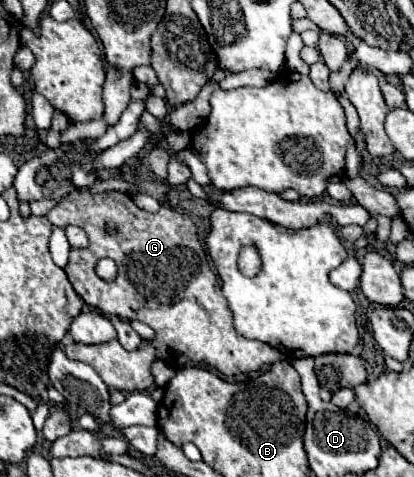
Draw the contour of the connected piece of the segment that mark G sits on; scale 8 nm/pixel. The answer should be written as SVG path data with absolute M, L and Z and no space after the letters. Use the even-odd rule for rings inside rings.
M73 190L67 196L63 196L47 214L45 218L53 226L81 226L87 232L89 248L87 250L71 250L69 252L69 266L65 268L67 278L75 292L95 308L101 308L103 314L119 314L119 318L131 318L141 320L143 324L149 324L155 330L155 338L143 340L141 348L131 352L126 351L118 341L111 340L98 345L84 345L77 342L69 342L65 346L65 354L71 360L85 362L95 368L95 372L101 376L101 380L109 388L117 388L121 392L143 392L147 388L155 386L151 365L155 360L163 360L171 364L173 368L179 368L185 362L205 362L217 368L225 376L241 374L241 372L257 372L261 366L275 364L277 360L291 360L285 358L281 352L271 348L269 344L253 342L243 338L233 328L233 316L229 316L229 306L225 304L225 296L221 294L221 286L217 284L217 276L213 274L207 254L197 240L197 226L191 222L189 216L161 206L159 212L151 214L135 206L129 194L125 192L103 192L103 194L91 194L85 190ZM105 226L115 226L117 232L107 234ZM99 258L113 258L119 266L119 278L117 282L109 284L97 278L95 264Z

